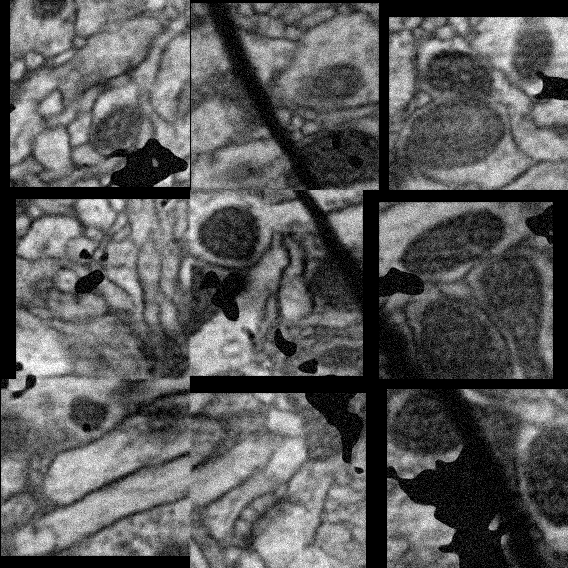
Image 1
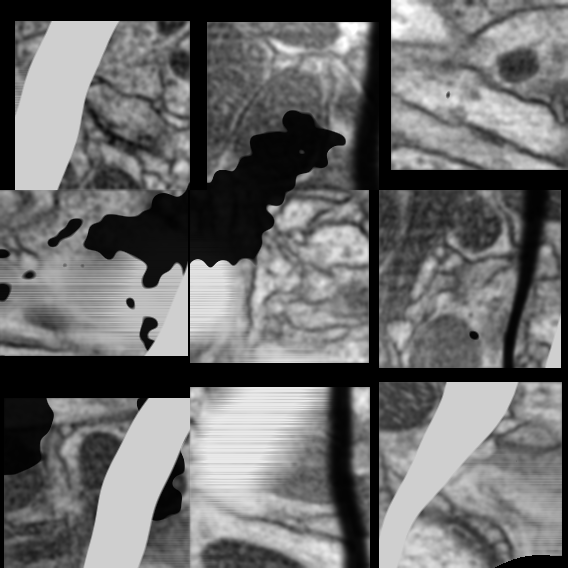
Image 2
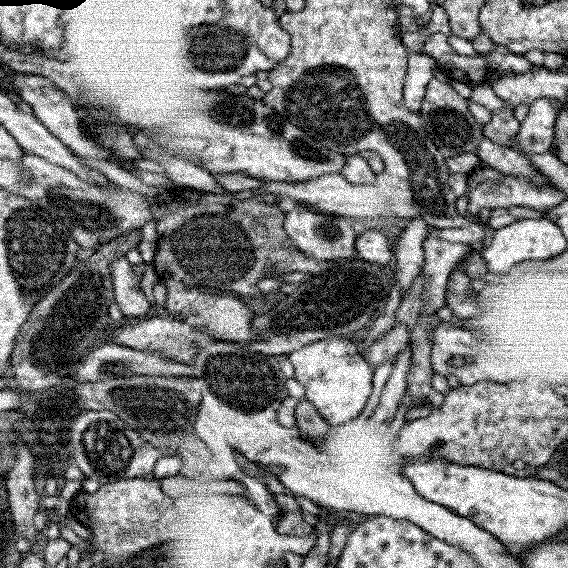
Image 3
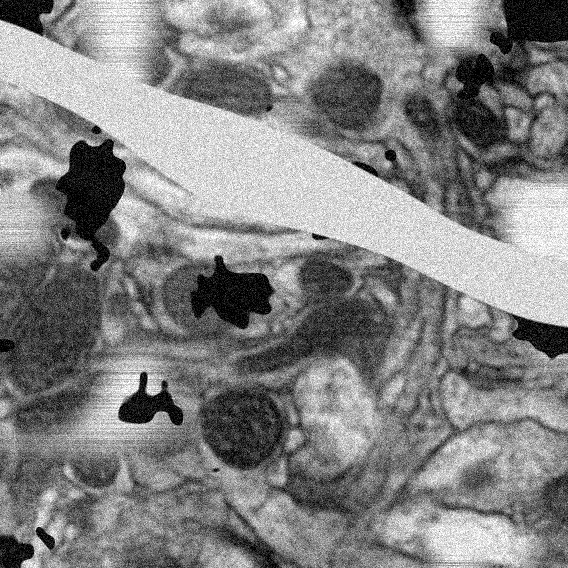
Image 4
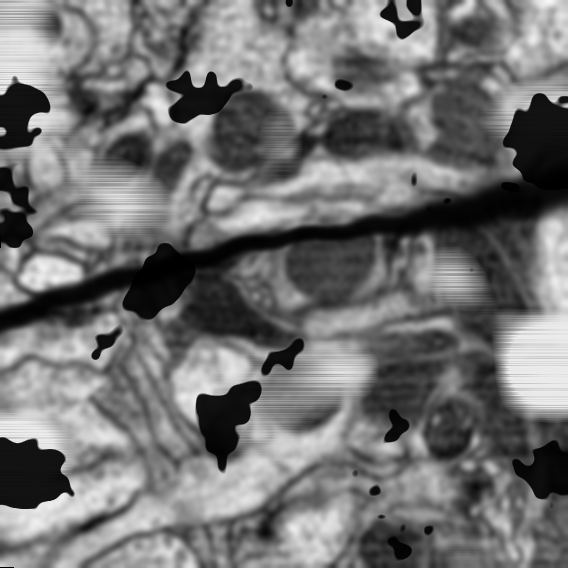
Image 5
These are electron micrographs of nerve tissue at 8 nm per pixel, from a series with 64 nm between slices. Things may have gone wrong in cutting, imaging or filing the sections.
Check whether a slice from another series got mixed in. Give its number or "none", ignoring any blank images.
none

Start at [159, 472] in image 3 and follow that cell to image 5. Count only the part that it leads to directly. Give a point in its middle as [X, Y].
[381, 449]

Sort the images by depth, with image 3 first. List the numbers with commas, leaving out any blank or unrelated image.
3, 5, 4, 2, 1

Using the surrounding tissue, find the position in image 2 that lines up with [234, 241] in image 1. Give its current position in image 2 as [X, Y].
[98, 469]

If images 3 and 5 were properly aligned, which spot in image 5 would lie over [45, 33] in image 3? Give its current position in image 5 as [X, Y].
[524, 47]

